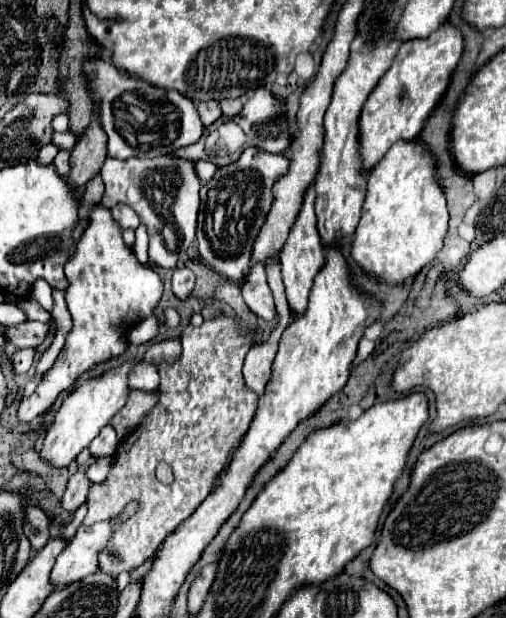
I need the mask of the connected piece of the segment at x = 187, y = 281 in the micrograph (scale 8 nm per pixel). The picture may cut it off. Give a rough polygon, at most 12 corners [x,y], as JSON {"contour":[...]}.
{"contour":[[175,268],[173,292],[185,300],[195,286],[189,268]]}

